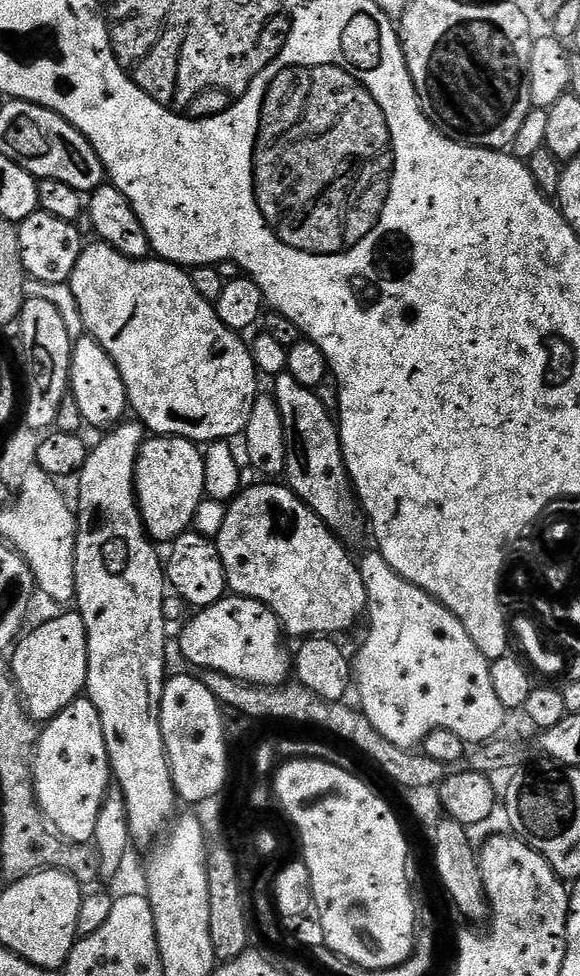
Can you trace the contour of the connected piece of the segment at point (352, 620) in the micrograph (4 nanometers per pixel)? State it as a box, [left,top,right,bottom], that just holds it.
[214,482,369,638]

